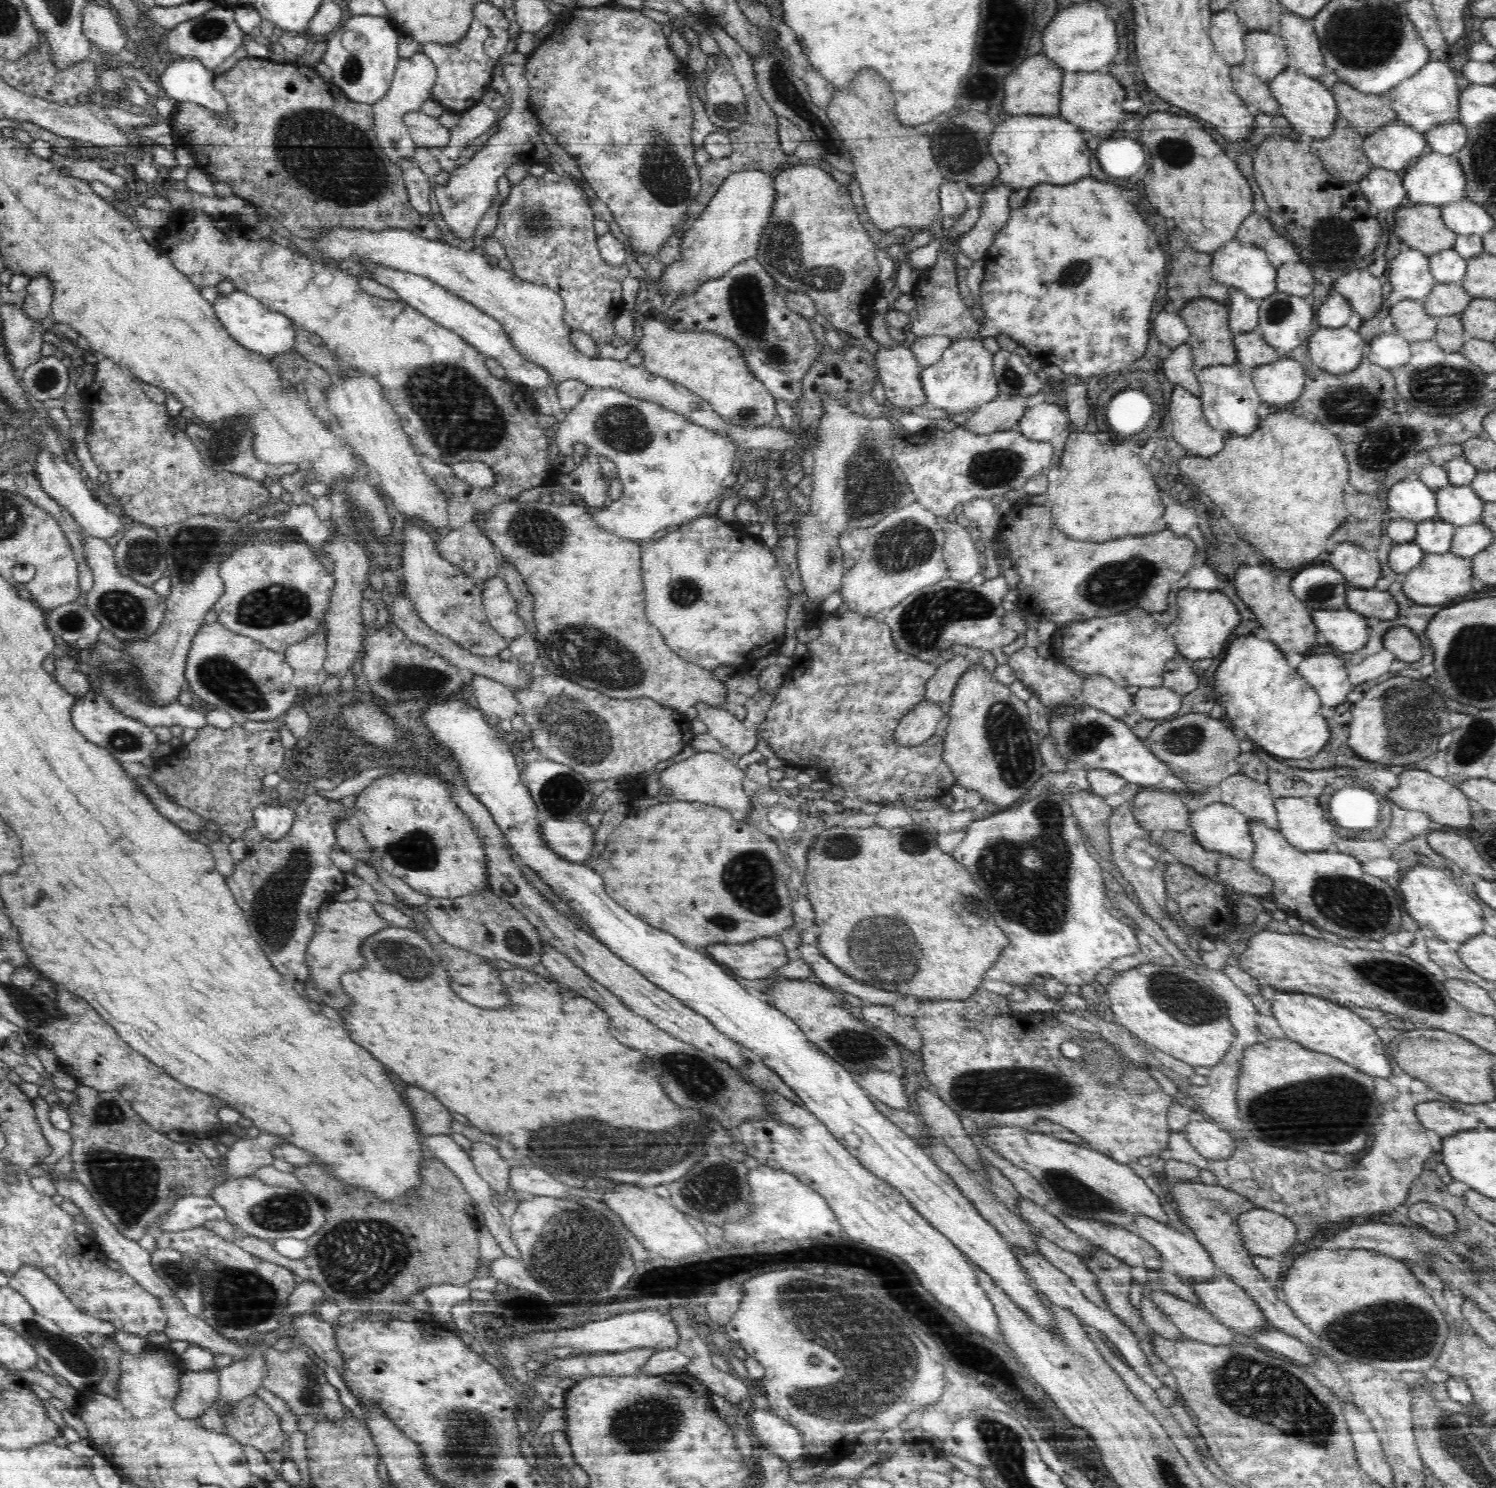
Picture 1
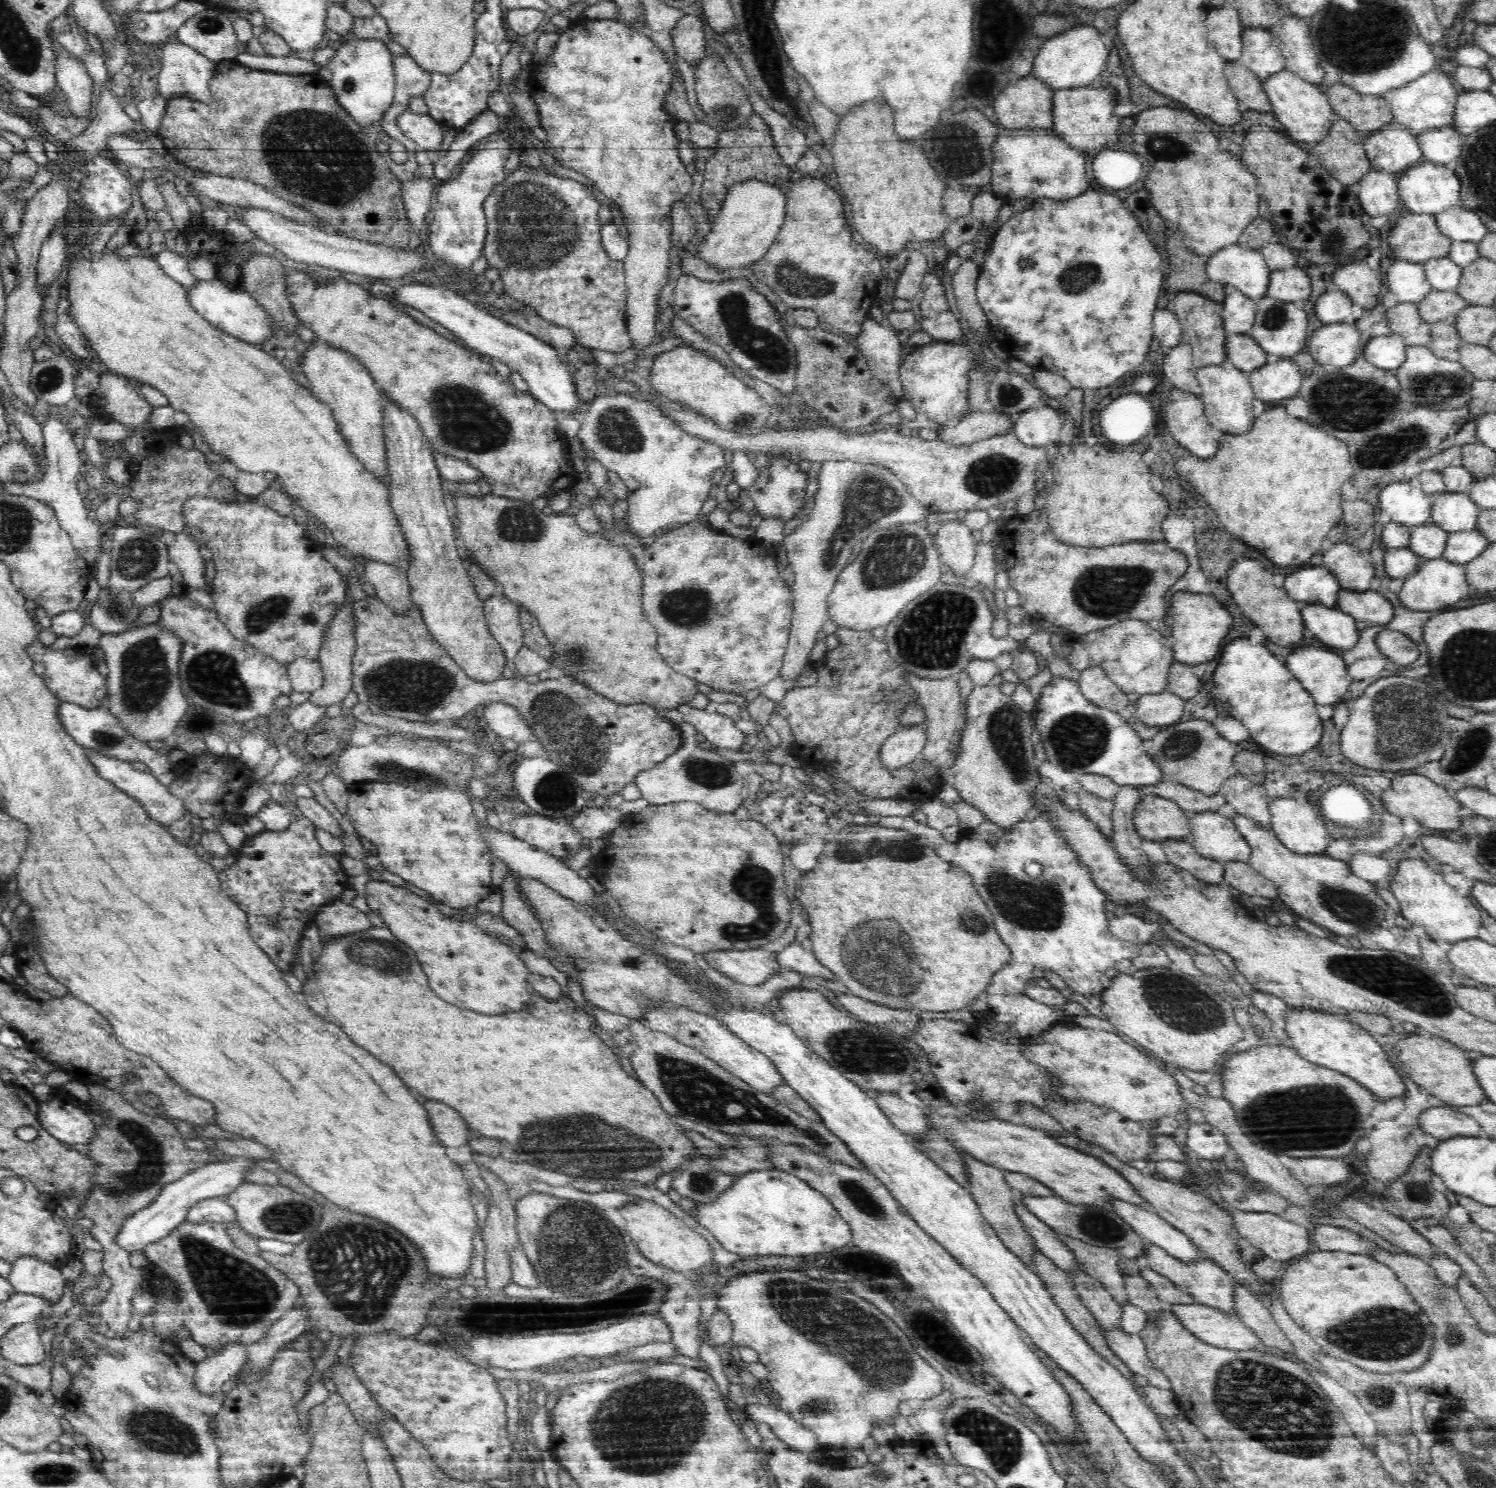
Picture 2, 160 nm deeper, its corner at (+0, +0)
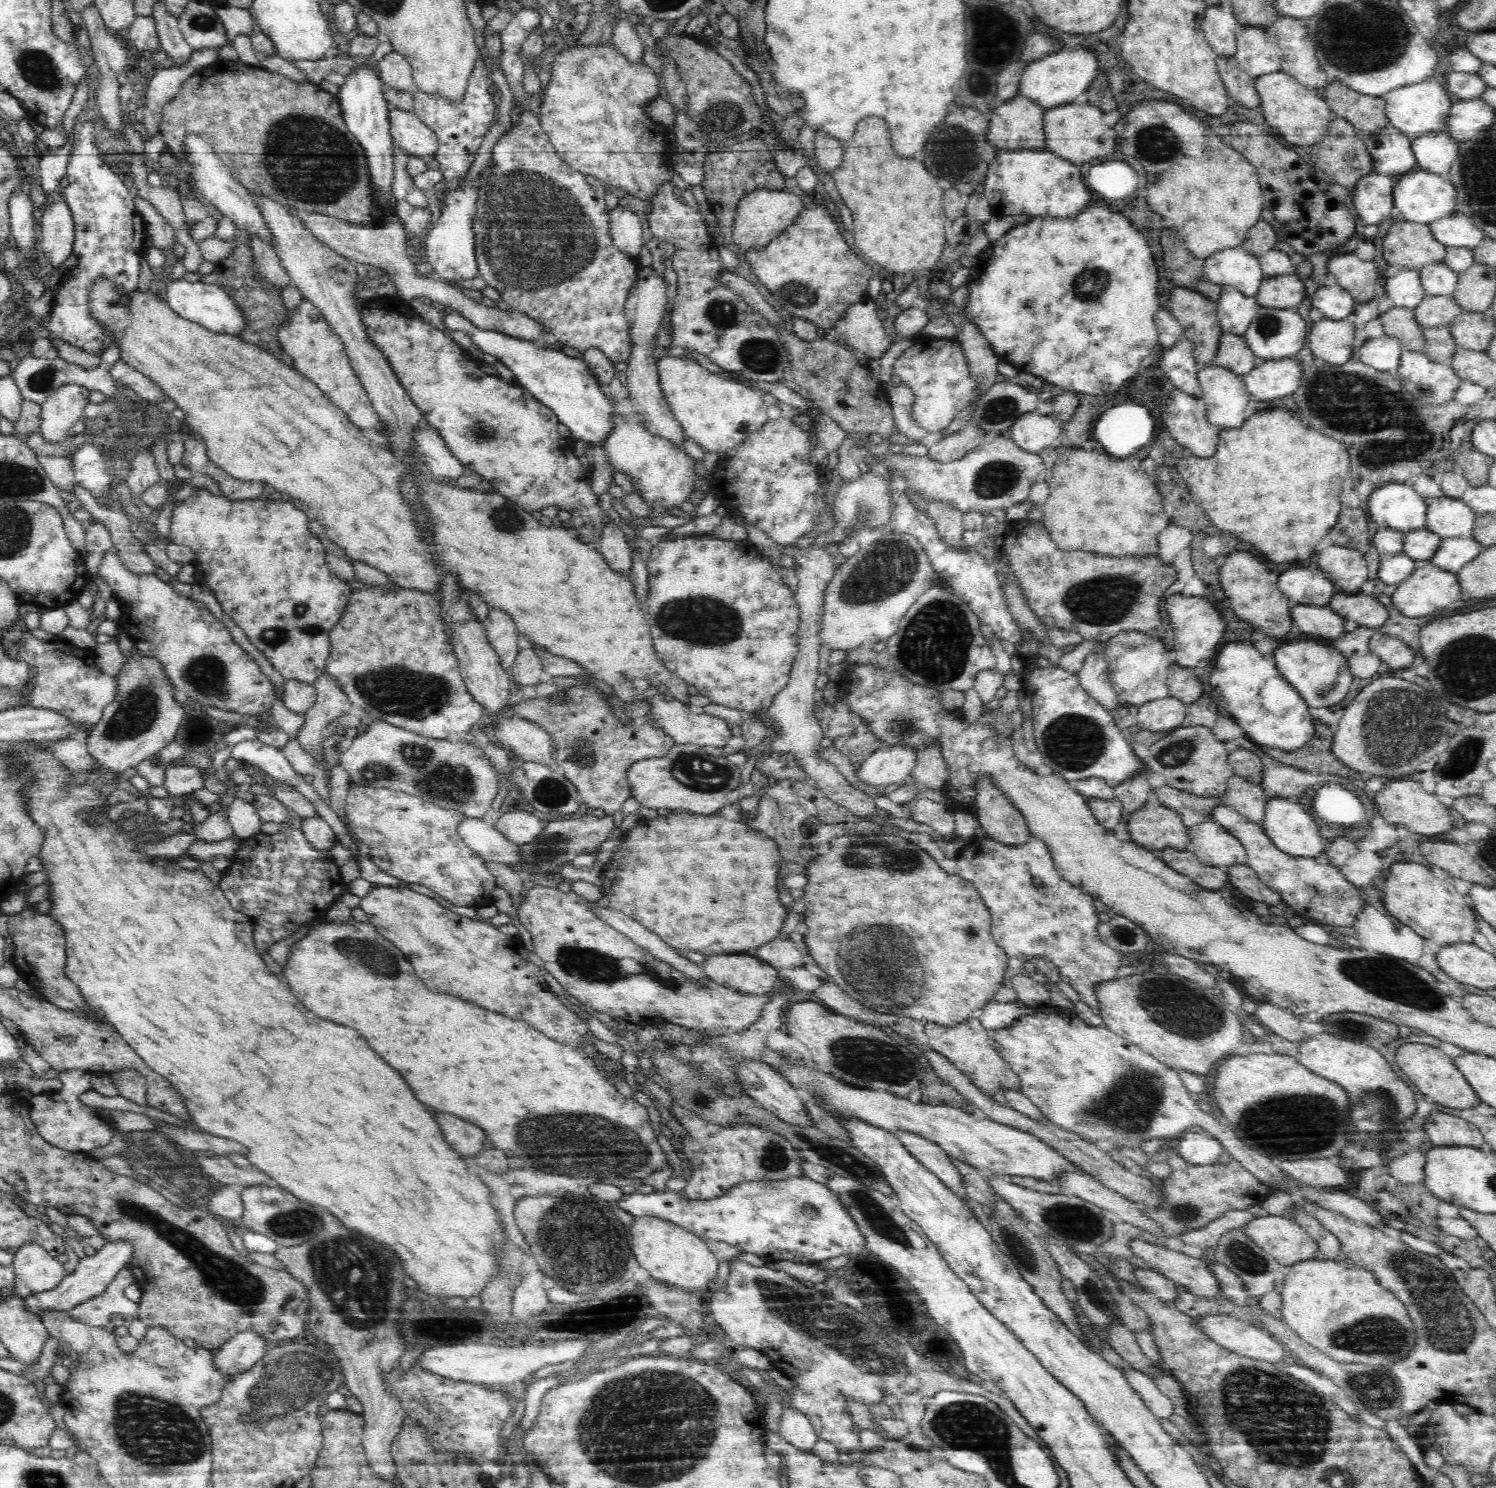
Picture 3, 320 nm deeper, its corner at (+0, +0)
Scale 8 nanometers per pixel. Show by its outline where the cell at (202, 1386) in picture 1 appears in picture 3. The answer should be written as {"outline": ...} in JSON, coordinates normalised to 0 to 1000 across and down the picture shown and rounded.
{"outline":[[[159,895],[142,908],[143,920],[154,925],[168,919],[180,907],[178,901],[168,895]]]}

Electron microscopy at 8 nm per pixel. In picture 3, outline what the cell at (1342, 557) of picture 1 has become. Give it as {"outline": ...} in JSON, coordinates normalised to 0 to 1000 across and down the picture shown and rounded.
{"outline":[[[889,367],[881,371],[881,382],[886,385],[898,399],[906,399],[915,390],[914,377],[906,370]]]}

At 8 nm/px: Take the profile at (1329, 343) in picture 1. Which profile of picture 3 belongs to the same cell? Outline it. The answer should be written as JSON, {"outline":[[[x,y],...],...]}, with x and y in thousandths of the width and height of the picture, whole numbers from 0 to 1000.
{"outline":[[[885,213],[877,219],[874,226],[873,235],[877,235],[878,239],[889,245],[897,245],[904,239],[905,223],[905,218],[900,214]]]}

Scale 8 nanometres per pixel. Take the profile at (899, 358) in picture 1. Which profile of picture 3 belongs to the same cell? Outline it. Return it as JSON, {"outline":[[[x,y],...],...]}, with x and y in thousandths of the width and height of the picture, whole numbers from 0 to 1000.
{"outline":[[[579,202],[570,204],[568,207],[568,212],[557,220],[577,243],[588,242],[597,233],[587,214],[585,204]]]}

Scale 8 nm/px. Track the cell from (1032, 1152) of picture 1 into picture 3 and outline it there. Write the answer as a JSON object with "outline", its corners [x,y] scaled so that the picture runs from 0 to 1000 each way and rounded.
{"outline":[[[523,712],[523,714],[520,714],[517,717],[519,717],[521,720],[523,720],[523,723],[525,723],[528,728],[530,728],[530,731],[533,731],[537,737],[539,736],[539,737],[544,739],[544,736],[547,736],[547,737],[551,740],[552,745],[555,749],[563,748],[563,749],[573,749],[589,758],[595,759],[595,760],[598,761],[602,759],[603,761],[615,762],[619,766],[622,766],[627,770],[629,770],[634,777],[643,780],[643,781],[652,784],[654,787],[660,787],[660,788],[663,790],[670,788],[678,790],[690,790],[693,792],[702,794],[703,796],[706,794],[710,789],[713,789],[713,788],[713,789],[725,789],[723,784],[717,782],[717,780],[715,780],[713,777],[710,777],[706,772],[702,772],[702,769],[699,769],[695,764],[691,763],[691,761],[689,761],[684,761],[681,758],[676,758],[675,756],[668,755],[665,753],[660,752],[660,751],[657,753],[653,753],[646,747],[632,742],[619,742],[616,741],[612,742],[608,739],[600,737],[596,735],[572,731],[551,720],[546,720],[545,718],[544,720],[543,720],[541,718],[535,716],[535,715],[533,715],[533,714],[528,715],[525,714],[525,712]]]}

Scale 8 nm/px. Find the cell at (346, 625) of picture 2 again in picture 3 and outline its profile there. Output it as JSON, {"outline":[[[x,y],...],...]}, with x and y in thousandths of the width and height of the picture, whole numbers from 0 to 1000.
{"outline":[[[215,453],[209,462],[212,465],[211,472],[203,480],[203,487],[199,490],[197,497],[213,513],[215,499],[219,494],[218,488],[223,483],[232,481],[235,473],[232,466],[227,462],[224,454]]]}

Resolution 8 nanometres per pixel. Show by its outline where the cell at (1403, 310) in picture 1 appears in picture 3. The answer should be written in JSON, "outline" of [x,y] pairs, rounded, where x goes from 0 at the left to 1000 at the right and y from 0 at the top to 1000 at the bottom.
{"outline":[[[930,207],[922,212],[926,225],[934,228],[939,235],[951,235],[953,231],[952,220],[947,217],[945,208],[943,208],[943,207]]]}

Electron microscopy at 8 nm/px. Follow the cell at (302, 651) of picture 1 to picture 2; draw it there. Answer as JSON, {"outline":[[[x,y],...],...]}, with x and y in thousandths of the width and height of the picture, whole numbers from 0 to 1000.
{"outline":[[[198,442],[192,448],[192,454],[197,465],[207,465],[213,464],[216,459],[216,453],[213,444]]]}

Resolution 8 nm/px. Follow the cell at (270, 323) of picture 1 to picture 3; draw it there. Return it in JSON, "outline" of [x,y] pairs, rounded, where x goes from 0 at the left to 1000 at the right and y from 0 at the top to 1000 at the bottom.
{"outline":[[[129,187],[127,190],[124,188],[115,188],[111,193],[111,202],[113,202],[114,208],[124,215],[136,219],[143,224],[156,226],[162,225],[166,219],[162,209],[147,192],[138,191],[132,187]]]}

